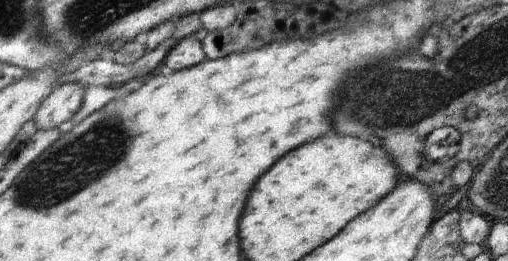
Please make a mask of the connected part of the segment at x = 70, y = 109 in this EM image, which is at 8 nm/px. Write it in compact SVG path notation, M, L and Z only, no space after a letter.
M69 82L55 87L35 115L33 121L37 130L51 130L68 125L82 107L86 90L80 84Z

